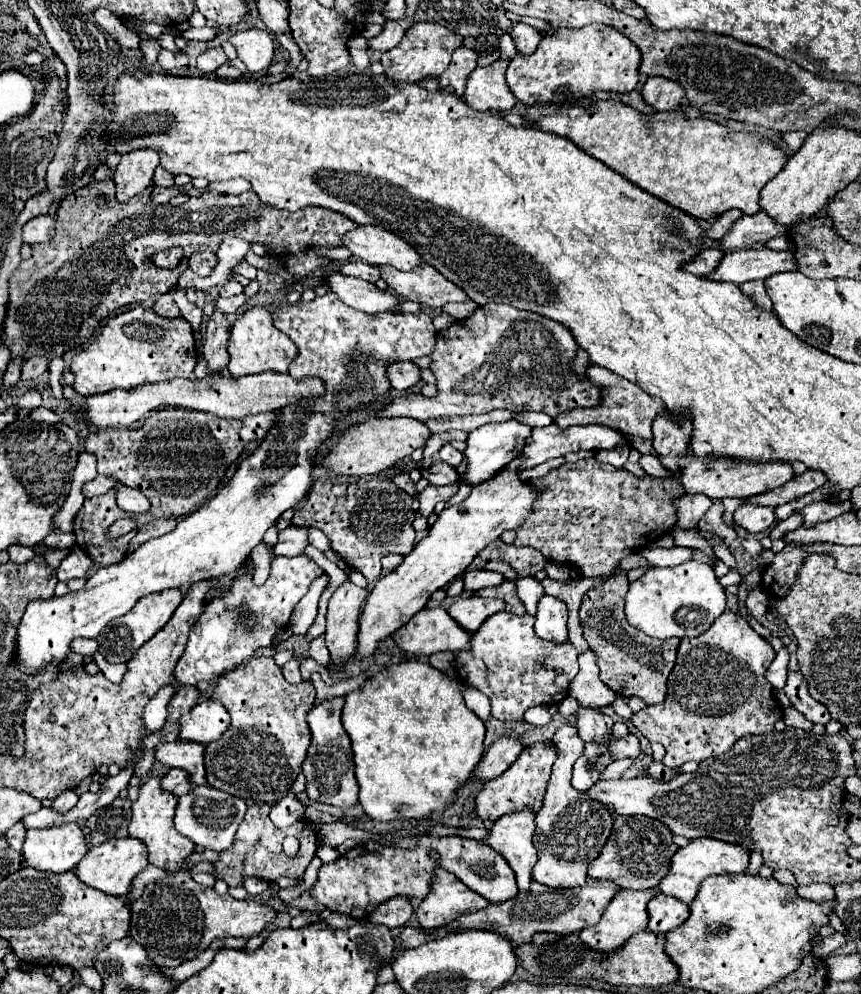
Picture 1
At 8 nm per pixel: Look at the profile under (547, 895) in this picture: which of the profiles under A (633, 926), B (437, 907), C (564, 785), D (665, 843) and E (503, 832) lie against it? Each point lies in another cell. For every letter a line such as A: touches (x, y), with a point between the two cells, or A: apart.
A: touches (601, 914)
B: touches (468, 913)
C: touches (560, 888)
D: touches (605, 880)
E: touches (528, 889)

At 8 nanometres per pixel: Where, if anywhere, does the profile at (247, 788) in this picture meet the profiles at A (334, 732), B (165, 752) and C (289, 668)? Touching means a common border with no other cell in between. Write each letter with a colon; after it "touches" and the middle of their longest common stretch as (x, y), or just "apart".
A: touches (311, 737)
B: touches (204, 765)
C: touches (287, 680)

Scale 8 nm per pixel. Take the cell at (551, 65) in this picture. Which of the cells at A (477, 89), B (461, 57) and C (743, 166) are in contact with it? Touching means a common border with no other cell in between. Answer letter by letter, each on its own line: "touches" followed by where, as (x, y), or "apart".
A: touches (507, 82)
B: apart
C: touches (545, 104)

